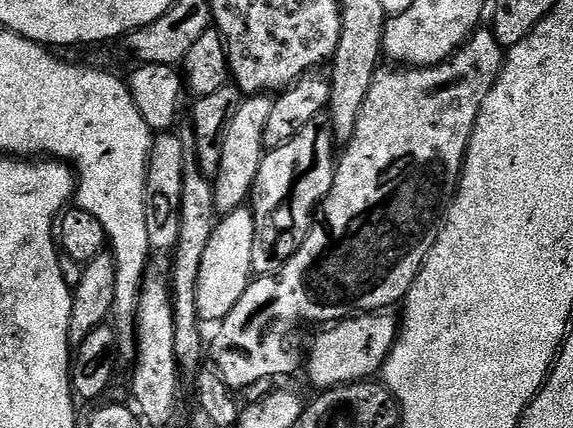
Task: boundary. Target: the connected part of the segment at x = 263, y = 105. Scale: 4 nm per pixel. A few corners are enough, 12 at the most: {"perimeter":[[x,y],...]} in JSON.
{"perimeter":[[268,95],[244,97],[213,179],[220,215],[244,209],[263,163]]}

